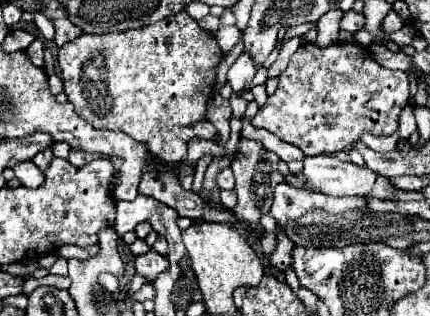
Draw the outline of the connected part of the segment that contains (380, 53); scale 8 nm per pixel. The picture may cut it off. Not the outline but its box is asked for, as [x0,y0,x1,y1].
[369,45,411,71]

